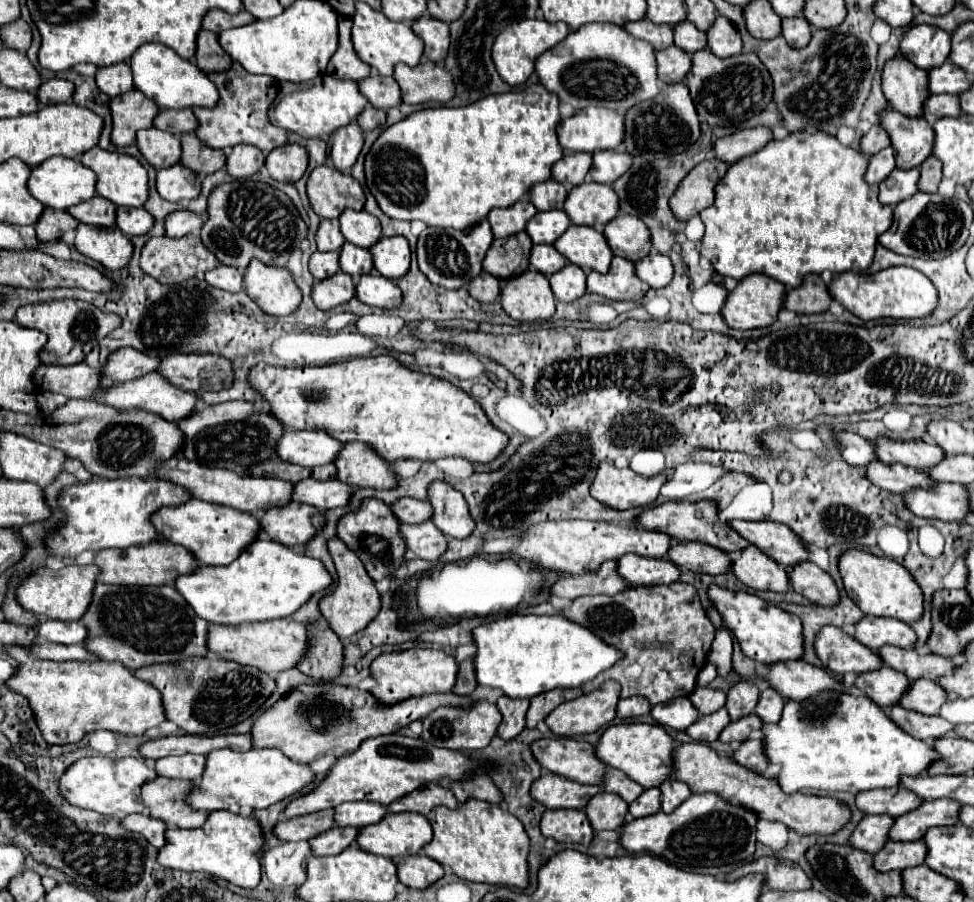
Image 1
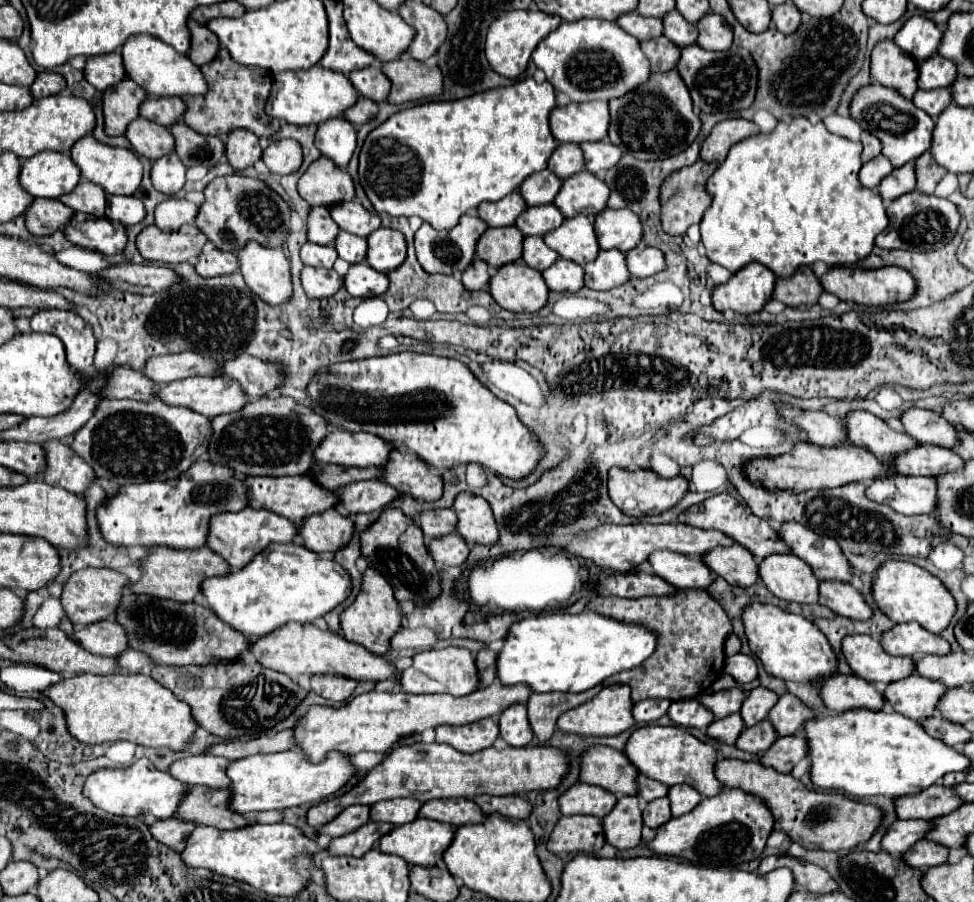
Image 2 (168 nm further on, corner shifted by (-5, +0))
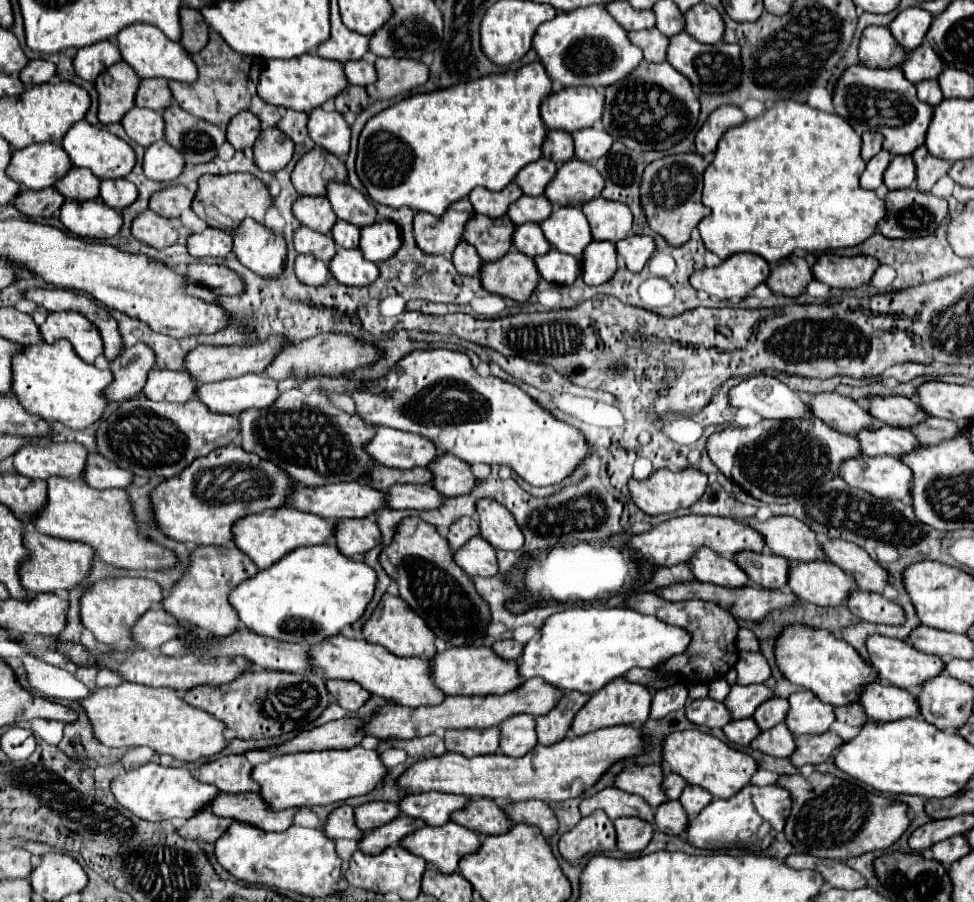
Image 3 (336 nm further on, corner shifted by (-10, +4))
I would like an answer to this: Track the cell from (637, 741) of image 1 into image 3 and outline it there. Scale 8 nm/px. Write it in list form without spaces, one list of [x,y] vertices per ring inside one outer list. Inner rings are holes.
[[[698,729],[676,731],[664,739],[664,765],[668,765],[670,771],[682,775],[690,785],[700,785],[710,791],[714,799],[736,795],[750,783],[752,775],[758,771],[756,761],[748,753],[734,749],[718,737],[702,733]]]

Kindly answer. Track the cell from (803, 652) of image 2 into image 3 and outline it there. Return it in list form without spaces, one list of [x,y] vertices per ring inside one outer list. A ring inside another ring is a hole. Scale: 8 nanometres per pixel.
[[[806,625],[784,629],[776,645],[776,661],[788,681],[810,689],[818,699],[834,707],[858,703],[862,689],[878,681],[878,671],[868,665],[852,645],[844,643],[844,639],[838,639],[830,631],[816,631]]]

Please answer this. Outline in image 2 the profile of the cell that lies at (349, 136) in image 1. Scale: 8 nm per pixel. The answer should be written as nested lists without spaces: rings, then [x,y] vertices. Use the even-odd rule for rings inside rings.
[[[331,119],[331,123],[317,129],[315,145],[337,167],[347,167],[357,147],[357,131],[347,119]]]

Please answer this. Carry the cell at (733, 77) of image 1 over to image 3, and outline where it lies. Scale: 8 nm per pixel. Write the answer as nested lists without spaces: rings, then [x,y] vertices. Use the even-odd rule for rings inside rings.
[[[682,31],[670,37],[666,61],[684,77],[688,77],[698,91],[704,93],[726,93],[740,83],[740,47],[736,45],[728,45],[722,41],[716,45],[704,45],[692,39],[686,31]]]

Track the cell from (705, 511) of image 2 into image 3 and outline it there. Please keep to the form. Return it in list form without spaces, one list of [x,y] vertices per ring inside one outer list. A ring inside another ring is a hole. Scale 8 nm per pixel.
[[[772,517],[764,523],[748,519],[748,523],[764,535],[768,549],[774,555],[782,555],[790,561],[830,561],[822,551],[816,533],[794,517]]]

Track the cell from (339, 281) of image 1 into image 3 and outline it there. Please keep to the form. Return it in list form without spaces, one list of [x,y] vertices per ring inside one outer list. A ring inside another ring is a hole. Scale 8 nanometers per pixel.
[[[296,255],[294,271],[296,271],[296,277],[302,283],[308,283],[308,285],[314,285],[314,287],[324,283],[324,279],[328,279],[328,275],[330,275],[328,265],[320,259],[312,257],[312,255]]]

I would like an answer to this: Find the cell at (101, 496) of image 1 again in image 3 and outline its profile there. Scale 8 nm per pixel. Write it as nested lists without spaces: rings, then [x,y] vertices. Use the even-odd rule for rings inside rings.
[[[240,445],[218,447],[206,457],[194,459],[180,475],[166,479],[152,491],[154,515],[162,531],[190,545],[228,545],[234,541],[232,525],[252,513],[286,505],[290,477],[274,463],[244,451]]]

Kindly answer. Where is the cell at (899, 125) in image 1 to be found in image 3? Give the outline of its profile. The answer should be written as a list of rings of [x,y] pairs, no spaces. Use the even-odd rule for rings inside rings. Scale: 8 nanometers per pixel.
[[[848,67],[836,81],[832,105],[834,111],[844,117],[858,135],[864,131],[880,131],[884,135],[884,149],[888,149],[892,155],[910,155],[916,147],[920,147],[932,119],[932,107],[916,97],[916,87],[904,79],[904,73],[898,67]]]

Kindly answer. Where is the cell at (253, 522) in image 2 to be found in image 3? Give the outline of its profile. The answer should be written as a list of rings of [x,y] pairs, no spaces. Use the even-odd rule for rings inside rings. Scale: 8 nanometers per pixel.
[[[276,509],[276,511],[264,511],[264,513],[254,513],[244,519],[240,519],[234,525],[234,543],[240,551],[244,551],[260,569],[268,569],[274,565],[278,559],[288,555],[288,551],[294,551],[302,545],[318,545],[318,543],[328,543],[334,535],[334,521],[328,521],[324,517],[296,511],[296,509]]]

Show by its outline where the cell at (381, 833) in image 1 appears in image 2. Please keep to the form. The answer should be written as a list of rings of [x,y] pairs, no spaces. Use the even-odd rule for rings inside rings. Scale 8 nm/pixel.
[[[415,819],[411,823],[395,827],[391,833],[379,839],[383,853],[399,855],[411,865],[437,865],[443,851],[453,839],[453,827],[431,819]]]

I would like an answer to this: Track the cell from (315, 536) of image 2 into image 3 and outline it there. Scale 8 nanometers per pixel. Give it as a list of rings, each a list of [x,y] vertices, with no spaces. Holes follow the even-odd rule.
[[[342,519],[336,525],[336,545],[346,557],[366,555],[382,541],[376,519]]]

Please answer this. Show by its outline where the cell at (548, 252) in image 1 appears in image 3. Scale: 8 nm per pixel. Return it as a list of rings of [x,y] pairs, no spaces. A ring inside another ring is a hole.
[[[538,223],[518,225],[512,233],[512,245],[528,257],[544,255],[546,251],[550,251],[550,243],[544,239],[544,233],[540,231]]]

